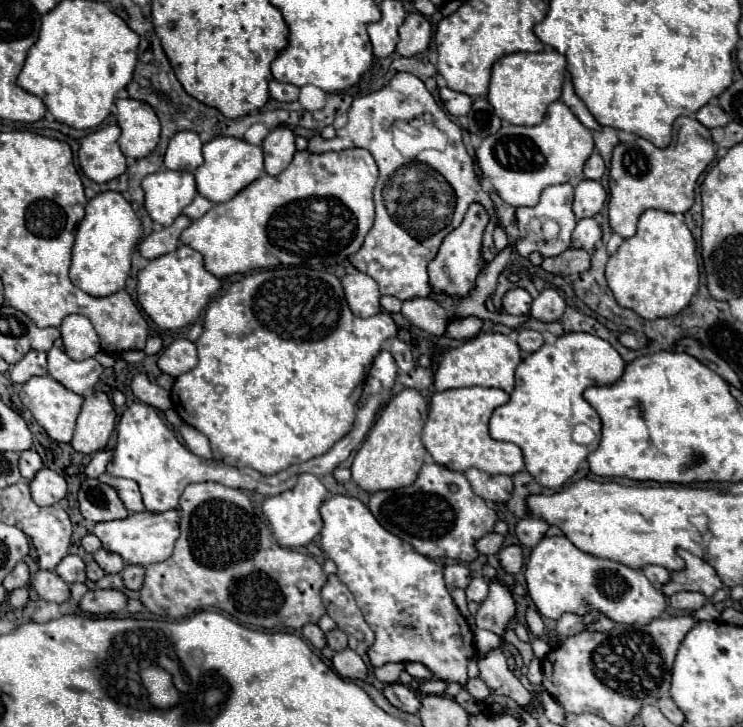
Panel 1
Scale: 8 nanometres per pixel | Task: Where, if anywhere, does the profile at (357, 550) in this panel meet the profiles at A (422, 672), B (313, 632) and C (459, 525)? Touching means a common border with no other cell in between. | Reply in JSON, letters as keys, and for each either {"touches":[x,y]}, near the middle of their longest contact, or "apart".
{"A":{"touches":[421,664]},"B":"apart","C":{"touches":[396,535]}}

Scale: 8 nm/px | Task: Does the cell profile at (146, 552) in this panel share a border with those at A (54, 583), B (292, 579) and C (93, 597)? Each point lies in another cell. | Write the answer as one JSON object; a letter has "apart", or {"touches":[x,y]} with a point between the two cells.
{"A":"apart","B":{"touches":[174,543]},"C":"apart"}

